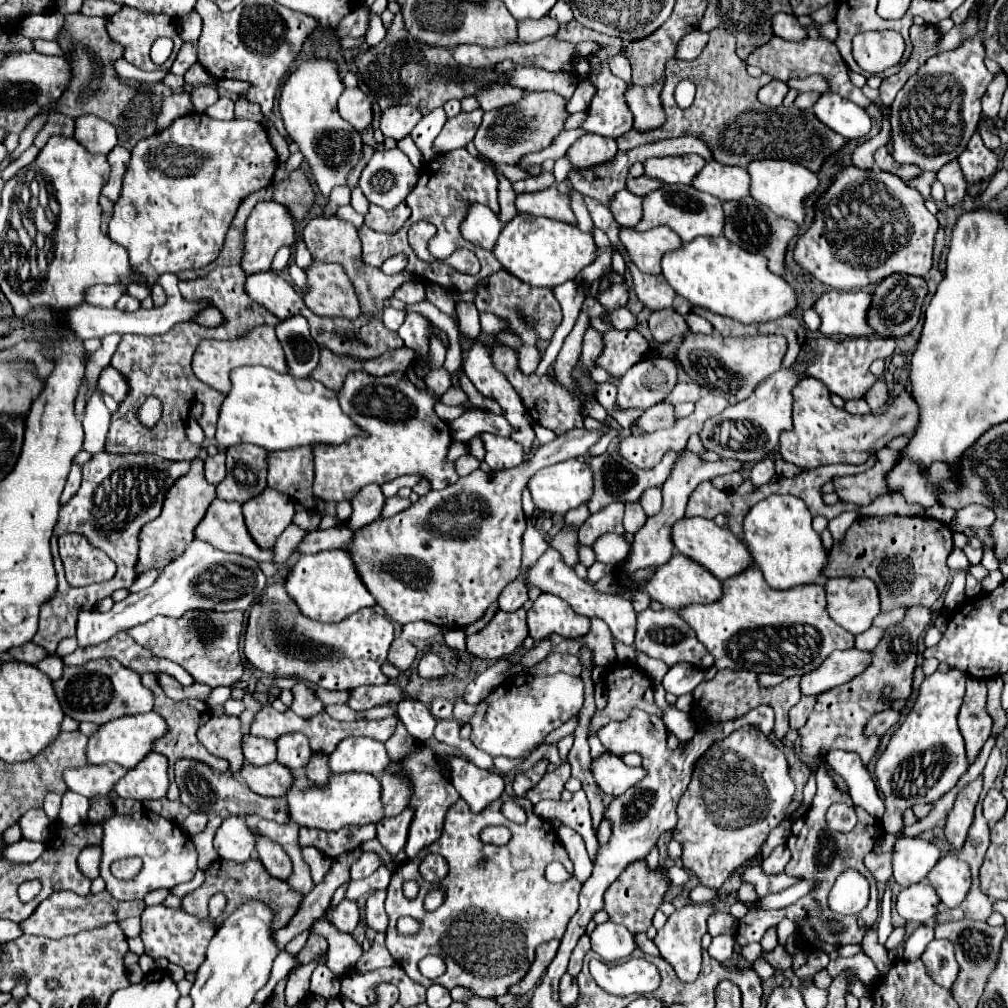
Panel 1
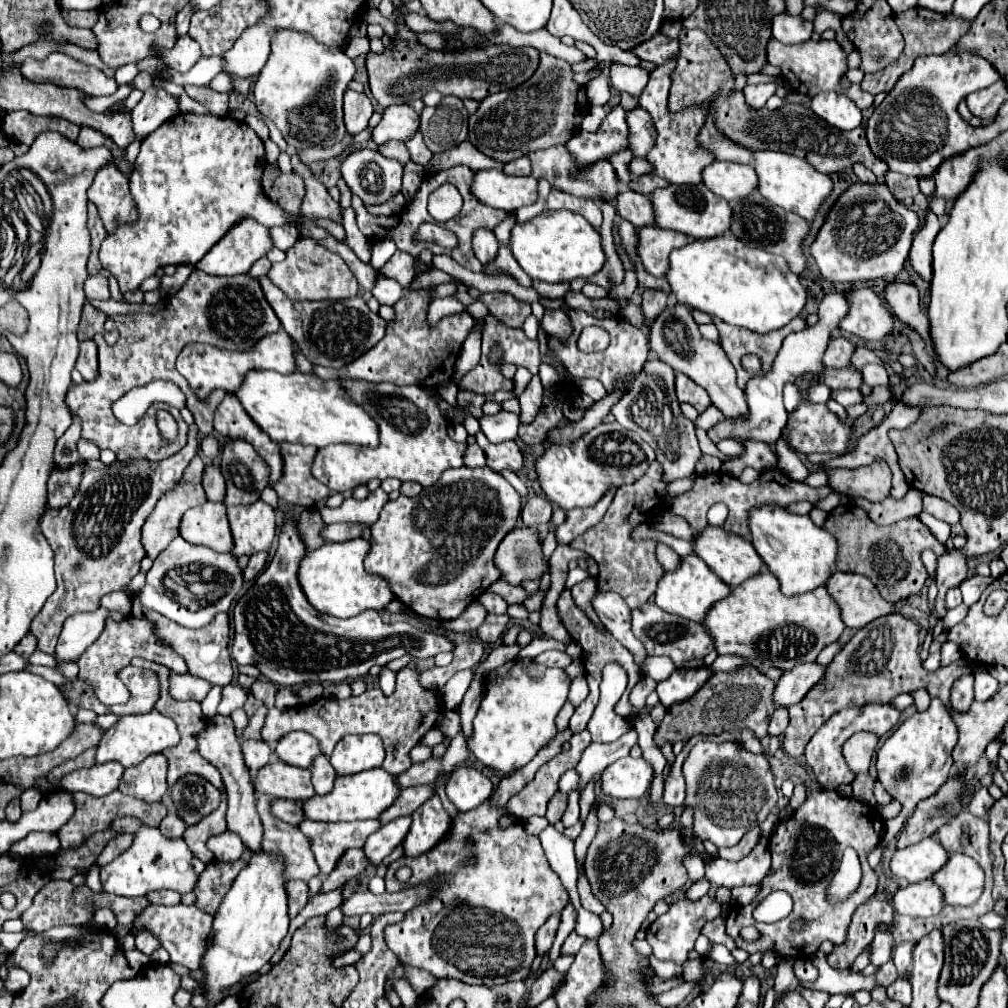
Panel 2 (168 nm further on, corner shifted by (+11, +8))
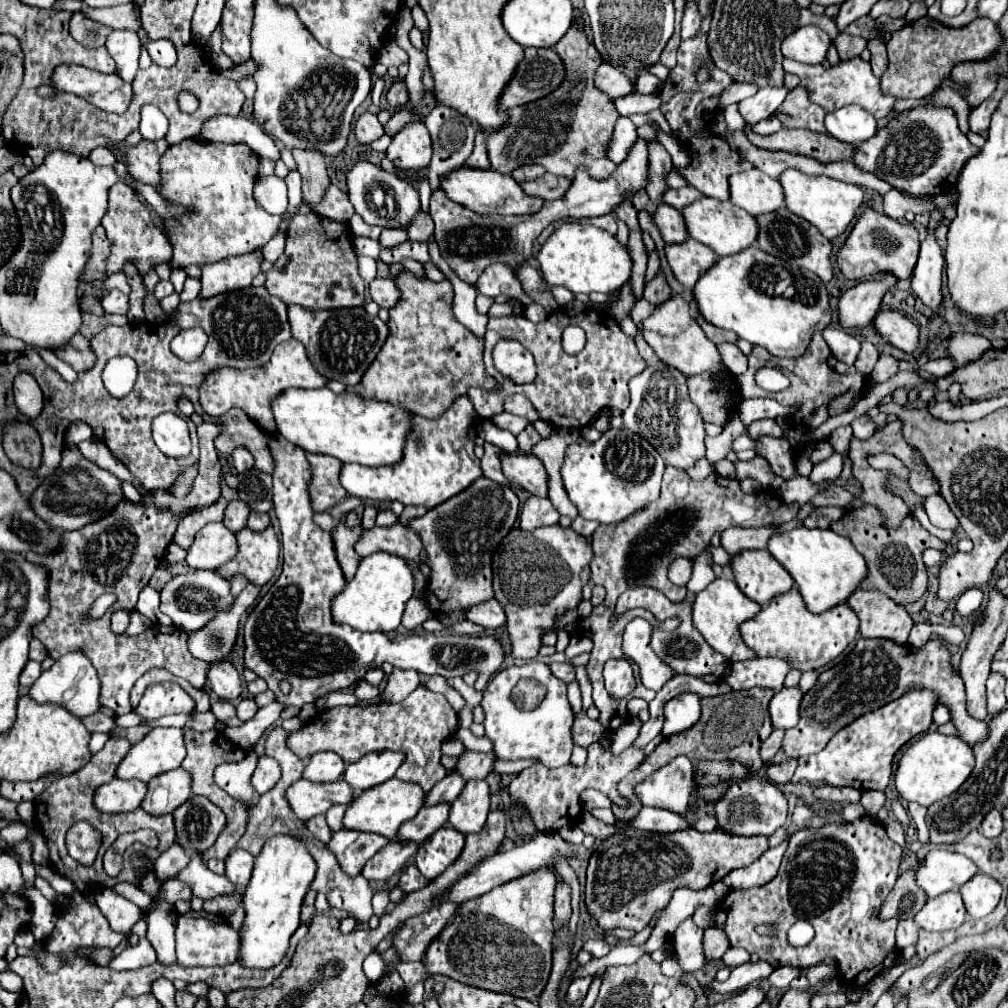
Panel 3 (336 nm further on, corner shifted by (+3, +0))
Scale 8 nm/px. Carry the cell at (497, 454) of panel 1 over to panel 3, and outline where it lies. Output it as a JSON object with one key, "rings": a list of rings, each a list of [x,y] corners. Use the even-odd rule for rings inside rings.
{"rings":[[[530,453],[502,455],[502,471],[510,485],[520,483],[528,493],[548,497],[548,471],[538,457]]]}

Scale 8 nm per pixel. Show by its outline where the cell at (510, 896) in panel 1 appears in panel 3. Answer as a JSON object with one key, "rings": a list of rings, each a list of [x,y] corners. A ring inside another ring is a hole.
{"rings":[[[538,871],[526,877],[512,879],[492,891],[466,901],[448,921],[446,929],[430,943],[426,951],[426,971],[430,975],[446,975],[460,983],[480,989],[510,993],[528,1001],[538,1001],[552,969],[552,941],[554,941],[554,887],[556,875],[552,871]]]}

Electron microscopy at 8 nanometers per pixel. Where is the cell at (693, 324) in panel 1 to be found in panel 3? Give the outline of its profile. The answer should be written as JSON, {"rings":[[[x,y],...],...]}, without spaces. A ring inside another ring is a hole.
{"rings":[[[722,343],[722,345],[718,345],[718,351],[724,363],[734,375],[740,375],[740,373],[748,367],[746,355],[744,355],[736,345]]]}

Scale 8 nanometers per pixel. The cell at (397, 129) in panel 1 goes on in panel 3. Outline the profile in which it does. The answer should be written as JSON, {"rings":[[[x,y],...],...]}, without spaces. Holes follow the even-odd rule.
{"rings":[[[412,123],[406,125],[398,135],[394,135],[386,157],[398,167],[398,169],[426,169],[430,165],[432,157],[432,141],[426,125]]]}

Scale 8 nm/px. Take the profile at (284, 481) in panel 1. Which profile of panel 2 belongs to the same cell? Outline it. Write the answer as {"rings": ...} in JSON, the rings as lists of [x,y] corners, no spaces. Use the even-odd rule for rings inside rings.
{"rings":[[[282,443],[282,477],[272,485],[278,497],[292,505],[314,507],[322,499],[330,495],[330,489],[316,481],[310,473],[310,465],[314,461],[318,449],[310,445],[294,445]]]}

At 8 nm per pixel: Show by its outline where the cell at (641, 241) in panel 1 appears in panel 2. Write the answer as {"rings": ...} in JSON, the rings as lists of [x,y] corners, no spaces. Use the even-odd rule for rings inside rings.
{"rings":[[[656,225],[638,227],[636,229],[636,253],[644,265],[644,269],[656,277],[662,277],[668,269],[668,255],[672,249],[686,245],[690,241],[686,235],[678,231],[660,229]]]}

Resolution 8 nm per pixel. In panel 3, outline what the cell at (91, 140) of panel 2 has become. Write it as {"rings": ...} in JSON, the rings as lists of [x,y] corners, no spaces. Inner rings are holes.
{"rings":[[[98,147],[98,149],[94,149],[92,153],[90,153],[90,157],[88,157],[94,165],[100,165],[100,167],[112,167],[114,163],[116,163],[116,157],[114,157],[114,153],[110,151],[110,149],[104,149],[104,147]]]}

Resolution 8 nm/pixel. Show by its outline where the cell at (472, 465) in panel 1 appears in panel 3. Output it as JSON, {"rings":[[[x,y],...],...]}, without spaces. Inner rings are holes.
{"rings":[[[484,443],[484,457],[480,461],[482,461],[484,477],[488,477],[492,481],[498,481],[498,483],[508,483],[506,477],[502,475],[502,469],[500,469],[500,455],[502,453],[504,451],[502,449],[496,449],[496,445]]]}

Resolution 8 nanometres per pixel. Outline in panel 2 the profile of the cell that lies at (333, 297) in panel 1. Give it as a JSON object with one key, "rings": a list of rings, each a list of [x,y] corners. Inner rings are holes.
{"rings":[[[298,239],[294,247],[286,251],[286,261],[272,265],[268,277],[292,301],[322,301],[322,299],[340,301],[354,297],[358,291],[358,283],[350,267],[344,263],[344,259],[312,239]]]}

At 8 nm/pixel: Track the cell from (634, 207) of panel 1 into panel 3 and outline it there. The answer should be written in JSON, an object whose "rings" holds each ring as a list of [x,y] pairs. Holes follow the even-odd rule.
{"rings":[[[662,203],[662,205],[658,205],[658,209],[656,209],[656,213],[652,217],[654,217],[654,223],[660,227],[662,239],[668,245],[686,241],[686,237],[688,237],[686,221],[682,221],[682,213],[678,209]]]}

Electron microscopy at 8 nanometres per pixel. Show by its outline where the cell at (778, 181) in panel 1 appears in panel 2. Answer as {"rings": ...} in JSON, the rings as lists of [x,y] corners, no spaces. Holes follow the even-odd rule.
{"rings":[[[756,151],[754,171],[758,175],[758,193],[762,193],[762,197],[790,213],[798,213],[806,221],[814,219],[816,209],[832,189],[832,179],[828,175],[818,173],[804,159],[782,151]]]}

